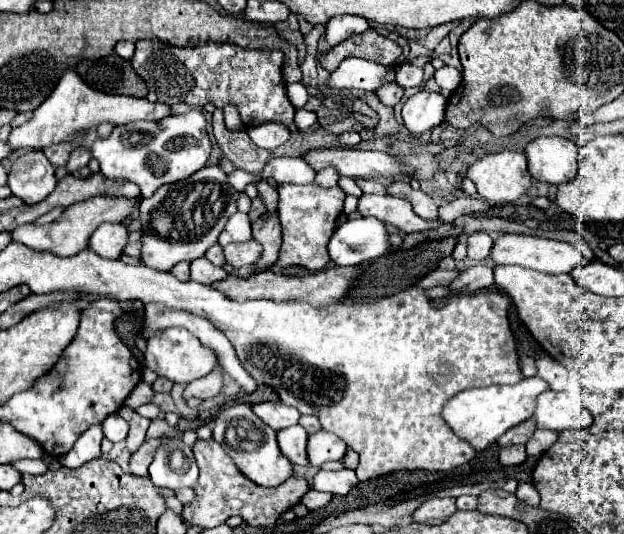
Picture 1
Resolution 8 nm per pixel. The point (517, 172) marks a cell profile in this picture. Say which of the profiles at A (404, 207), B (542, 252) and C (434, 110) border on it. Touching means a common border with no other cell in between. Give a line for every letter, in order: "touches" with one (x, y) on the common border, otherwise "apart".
A: apart
B: apart
C: apart

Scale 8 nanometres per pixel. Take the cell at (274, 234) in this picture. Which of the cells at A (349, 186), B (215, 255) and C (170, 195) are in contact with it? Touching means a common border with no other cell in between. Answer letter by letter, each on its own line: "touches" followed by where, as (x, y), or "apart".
A: apart
B: apart
C: apart

